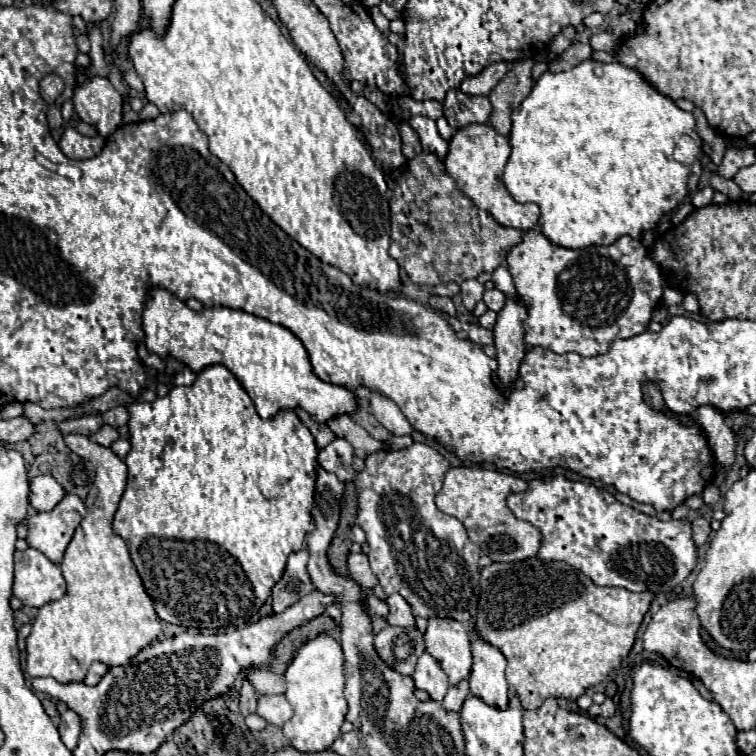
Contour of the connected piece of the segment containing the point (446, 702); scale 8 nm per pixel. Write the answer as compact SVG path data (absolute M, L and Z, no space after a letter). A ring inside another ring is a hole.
M464 680L464 682L458 682L456 686L452 686L450 690L448 690L448 694L444 696L444 700L442 700L442 706L446 708L446 710L454 710L454 712L460 712L460 708L462 708L462 702L464 702L464 698L470 694L470 686L468 686L468 680Z

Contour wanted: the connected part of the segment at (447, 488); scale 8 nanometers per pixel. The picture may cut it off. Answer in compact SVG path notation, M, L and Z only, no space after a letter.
M458 466L448 470L444 486L436 494L436 506L444 514L458 518L464 524L470 540L476 542L488 558L494 562L516 562L534 558L542 542L540 530L526 520L518 520L506 506L506 498L510 494L524 490L528 490L528 482L518 476L498 470L482 470L480 466Z

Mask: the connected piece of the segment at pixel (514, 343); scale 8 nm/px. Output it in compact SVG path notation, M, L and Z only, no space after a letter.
M518 296L518 300L506 298L504 308L498 312L498 320L496 320L492 332L494 332L494 346L498 350L498 354L496 354L496 360L498 360L496 374L498 374L498 384L502 388L510 386L516 380L518 366L520 366L520 362L526 356L526 342L524 342L524 334L526 334L526 330L524 330L524 318L526 316L528 316L528 310L526 310L526 306L524 306L524 302L522 302L520 296Z

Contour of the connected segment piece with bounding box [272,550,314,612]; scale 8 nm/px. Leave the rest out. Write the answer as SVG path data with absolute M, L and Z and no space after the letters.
M300 550L300 552L294 552L288 556L286 570L284 570L280 582L276 582L272 588L274 612L284 612L288 606L292 606L302 596L306 596L314 590L312 580L306 572L306 562L308 562L306 550Z

